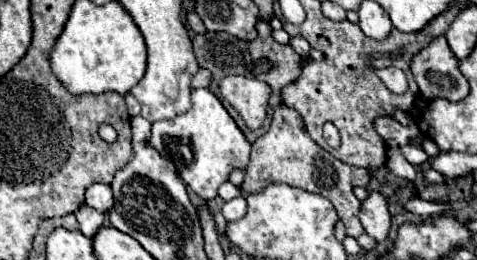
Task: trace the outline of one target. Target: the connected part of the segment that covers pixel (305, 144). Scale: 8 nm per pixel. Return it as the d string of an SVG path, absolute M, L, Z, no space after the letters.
M280 103L274 109L270 129L252 145L250 163L246 167L246 177L240 189L244 195L254 195L256 191L262 191L264 185L268 183L286 183L292 187L300 187L304 191L312 191L316 195L324 195L334 205L340 221L348 229L348 235L358 237L364 231L364 227L358 219L360 201L354 195L354 187L364 187L368 185L368 181L370 181L368 169L354 167L332 157L326 149L322 149L312 141L312 137L304 127L302 117L294 109Z

